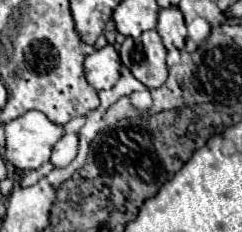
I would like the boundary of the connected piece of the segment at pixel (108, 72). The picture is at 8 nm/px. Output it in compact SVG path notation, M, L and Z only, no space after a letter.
M112 19L107 22L104 34L108 43L86 58L86 68L84 68L86 80L96 90L110 90L120 78L120 66L122 66L118 52L114 48L117 32Z

